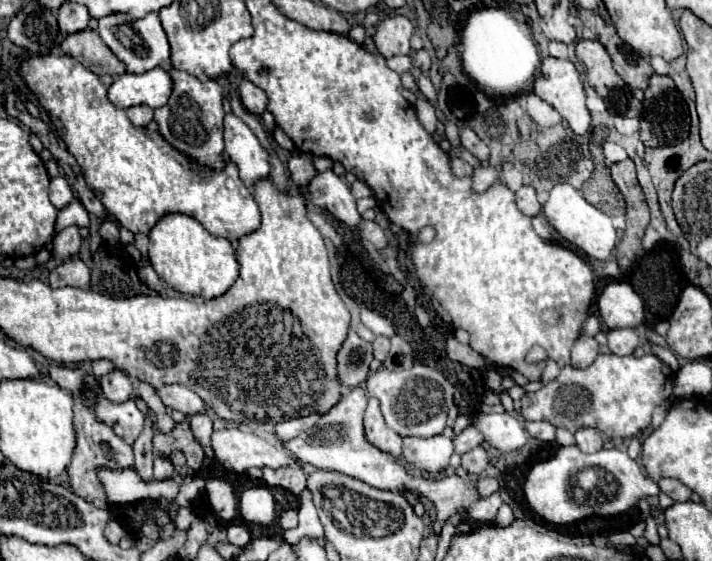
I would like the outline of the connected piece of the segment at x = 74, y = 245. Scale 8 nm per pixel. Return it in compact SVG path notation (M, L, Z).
M68 226L62 232L58 232L52 240L52 256L54 258L70 258L80 252L80 228Z

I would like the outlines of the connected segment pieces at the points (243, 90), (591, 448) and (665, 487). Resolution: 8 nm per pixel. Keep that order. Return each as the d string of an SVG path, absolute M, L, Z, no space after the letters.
M240 80L238 92L240 92L240 100L242 100L244 108L246 108L250 114L260 116L260 114L266 110L266 104L268 104L266 94L264 94L258 86L254 86L250 80Z
M580 428L576 434L576 446L582 450L582 452L596 452L602 448L604 444L604 436L596 430L596 428Z
M662 478L660 482L658 482L658 486L660 486L660 490L664 492L664 494L668 494L674 502L686 502L688 498L690 498L690 494L692 494L692 490L688 488L688 486L684 486L680 480L676 480L676 478Z

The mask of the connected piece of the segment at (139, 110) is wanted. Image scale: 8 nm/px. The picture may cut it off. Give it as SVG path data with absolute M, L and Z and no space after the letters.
M144 104L132 106L132 108L126 110L126 116L130 118L130 122L134 126L148 126L152 122L152 114L154 114L154 110L148 108L148 106L144 106Z

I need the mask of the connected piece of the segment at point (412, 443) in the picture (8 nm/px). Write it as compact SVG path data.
M446 436L432 438L404 438L402 440L402 456L404 460L428 474L438 474L450 466L452 456L452 440Z

